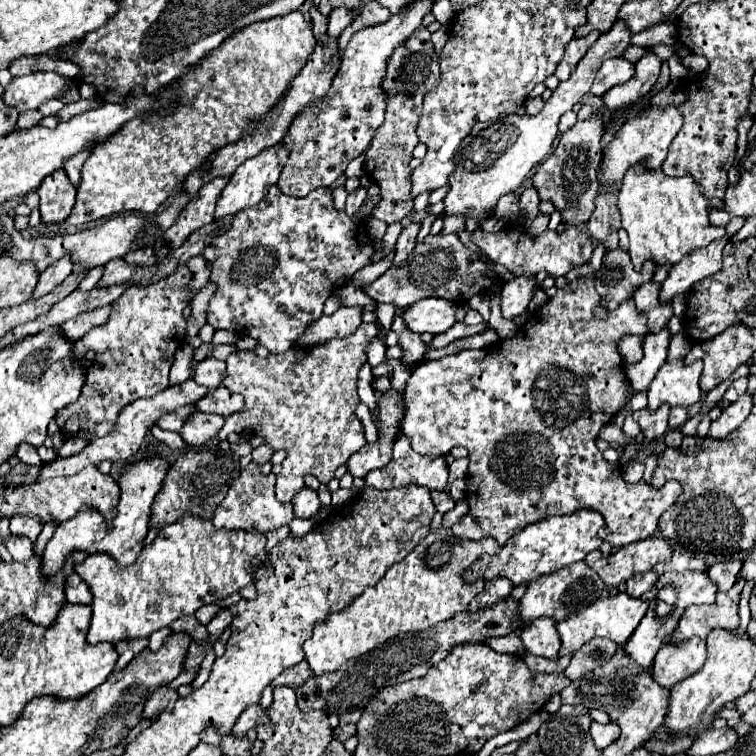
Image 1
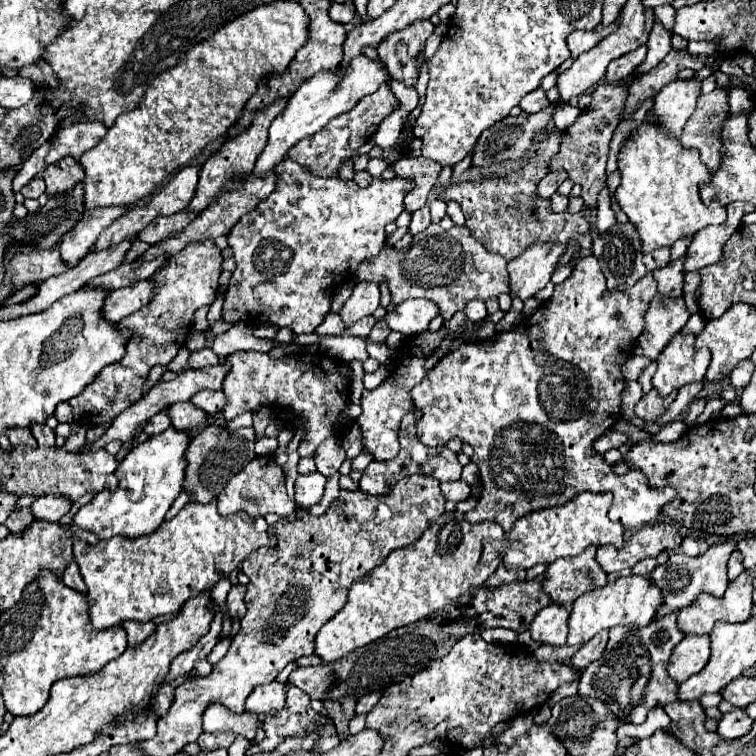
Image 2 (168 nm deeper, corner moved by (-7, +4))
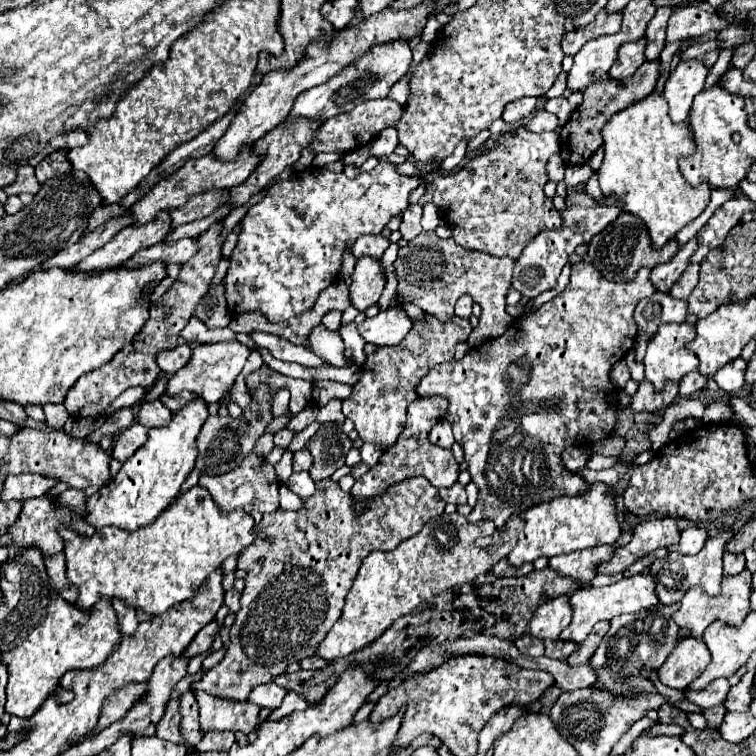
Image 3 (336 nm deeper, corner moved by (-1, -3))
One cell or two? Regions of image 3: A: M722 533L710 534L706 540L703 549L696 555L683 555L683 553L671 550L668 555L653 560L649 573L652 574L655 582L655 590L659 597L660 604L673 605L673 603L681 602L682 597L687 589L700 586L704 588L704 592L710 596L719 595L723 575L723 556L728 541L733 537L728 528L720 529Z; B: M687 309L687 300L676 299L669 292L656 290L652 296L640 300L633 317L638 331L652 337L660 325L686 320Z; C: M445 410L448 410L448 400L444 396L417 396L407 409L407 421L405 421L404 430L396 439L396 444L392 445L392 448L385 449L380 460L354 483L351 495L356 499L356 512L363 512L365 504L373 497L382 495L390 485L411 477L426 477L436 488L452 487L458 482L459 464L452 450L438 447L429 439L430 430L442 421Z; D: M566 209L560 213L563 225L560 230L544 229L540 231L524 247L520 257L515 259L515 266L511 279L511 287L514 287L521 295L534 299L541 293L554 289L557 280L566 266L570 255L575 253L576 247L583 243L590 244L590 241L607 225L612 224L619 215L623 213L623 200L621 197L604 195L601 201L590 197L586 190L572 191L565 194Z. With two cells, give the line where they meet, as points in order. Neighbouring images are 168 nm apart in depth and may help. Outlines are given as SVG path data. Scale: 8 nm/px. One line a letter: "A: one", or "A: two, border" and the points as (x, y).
A: one
B: one
C: one
D: one

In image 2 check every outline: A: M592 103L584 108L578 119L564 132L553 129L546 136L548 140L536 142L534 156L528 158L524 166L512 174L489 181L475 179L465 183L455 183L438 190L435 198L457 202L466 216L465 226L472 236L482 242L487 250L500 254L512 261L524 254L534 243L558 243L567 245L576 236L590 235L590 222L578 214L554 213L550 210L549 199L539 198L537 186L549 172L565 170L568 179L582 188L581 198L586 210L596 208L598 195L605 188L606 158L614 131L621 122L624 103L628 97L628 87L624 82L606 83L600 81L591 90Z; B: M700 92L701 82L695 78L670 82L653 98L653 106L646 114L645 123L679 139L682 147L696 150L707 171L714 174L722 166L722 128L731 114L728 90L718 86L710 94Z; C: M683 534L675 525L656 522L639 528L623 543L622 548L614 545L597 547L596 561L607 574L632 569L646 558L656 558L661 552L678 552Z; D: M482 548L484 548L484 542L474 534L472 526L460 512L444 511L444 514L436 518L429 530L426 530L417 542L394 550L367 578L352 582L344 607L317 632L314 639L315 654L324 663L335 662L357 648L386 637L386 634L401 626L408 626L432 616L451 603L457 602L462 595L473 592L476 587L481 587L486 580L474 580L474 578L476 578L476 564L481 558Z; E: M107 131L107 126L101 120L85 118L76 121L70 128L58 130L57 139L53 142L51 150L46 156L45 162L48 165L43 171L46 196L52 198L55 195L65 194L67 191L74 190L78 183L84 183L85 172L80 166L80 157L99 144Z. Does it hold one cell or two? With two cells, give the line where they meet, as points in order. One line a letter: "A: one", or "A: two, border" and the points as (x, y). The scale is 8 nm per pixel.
A: two, border (561, 132), (559, 147), (547, 163), (548, 170)
B: two, border (700, 93), (697, 96), (695, 108), (683, 125), (679, 139)
C: one
D: one
E: two, border (78, 161), (73, 157), (66, 156), (48, 165)

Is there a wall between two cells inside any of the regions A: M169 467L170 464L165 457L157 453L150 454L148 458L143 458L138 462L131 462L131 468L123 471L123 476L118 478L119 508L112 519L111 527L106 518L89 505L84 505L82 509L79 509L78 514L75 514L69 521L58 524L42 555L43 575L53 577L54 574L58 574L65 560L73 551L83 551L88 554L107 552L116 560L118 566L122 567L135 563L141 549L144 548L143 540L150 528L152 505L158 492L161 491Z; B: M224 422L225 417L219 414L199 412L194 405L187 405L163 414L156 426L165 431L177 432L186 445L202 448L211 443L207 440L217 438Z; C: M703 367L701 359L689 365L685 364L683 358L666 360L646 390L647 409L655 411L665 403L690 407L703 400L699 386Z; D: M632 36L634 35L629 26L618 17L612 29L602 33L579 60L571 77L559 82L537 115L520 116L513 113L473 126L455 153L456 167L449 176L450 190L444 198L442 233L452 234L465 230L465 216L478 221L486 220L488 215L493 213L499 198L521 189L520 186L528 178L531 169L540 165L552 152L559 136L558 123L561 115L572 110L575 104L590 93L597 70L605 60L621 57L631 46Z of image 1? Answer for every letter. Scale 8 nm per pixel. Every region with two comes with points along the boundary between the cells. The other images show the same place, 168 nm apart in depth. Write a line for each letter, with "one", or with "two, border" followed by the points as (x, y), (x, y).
A: one
B: two, border (195, 411), (183, 421), (178, 433)
C: one
D: one

